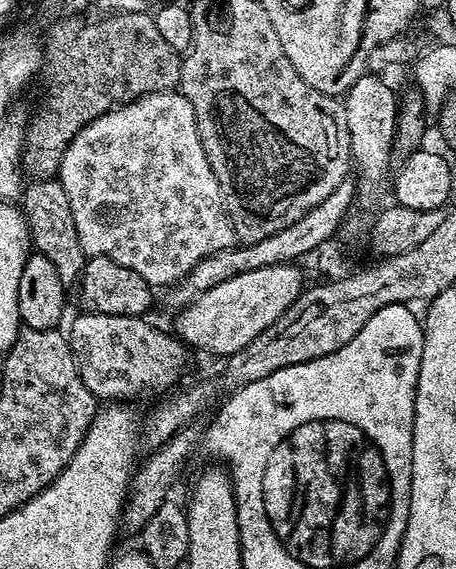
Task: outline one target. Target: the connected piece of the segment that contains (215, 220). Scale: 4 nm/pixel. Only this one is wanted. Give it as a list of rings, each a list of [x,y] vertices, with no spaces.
[[[176,90],[160,91],[154,95],[144,95],[124,107],[116,107],[101,115],[95,121],[88,123],[80,133],[73,138],[71,145],[63,153],[59,178],[63,189],[67,189],[67,201],[71,201],[71,217],[75,217],[75,229],[79,233],[79,245],[87,257],[112,257],[119,265],[127,265],[127,269],[135,269],[143,281],[147,281],[154,289],[165,289],[178,283],[185,274],[199,261],[209,255],[219,253],[223,249],[234,246],[235,236],[229,223],[229,215],[225,211],[225,198],[219,189],[219,181],[215,181],[215,173],[211,173],[211,165],[203,153],[203,145],[199,141],[199,129],[195,121],[195,113],[191,109],[191,101]]]

